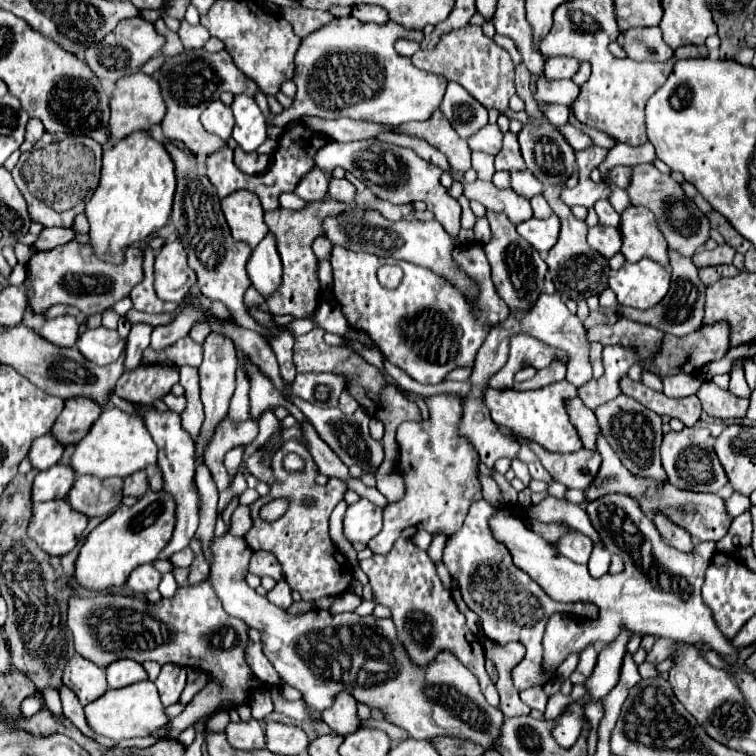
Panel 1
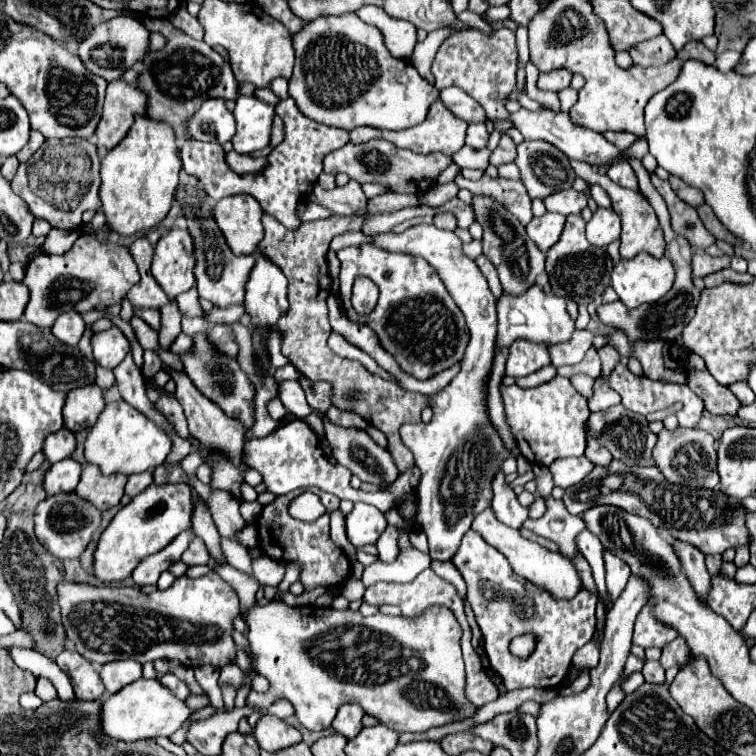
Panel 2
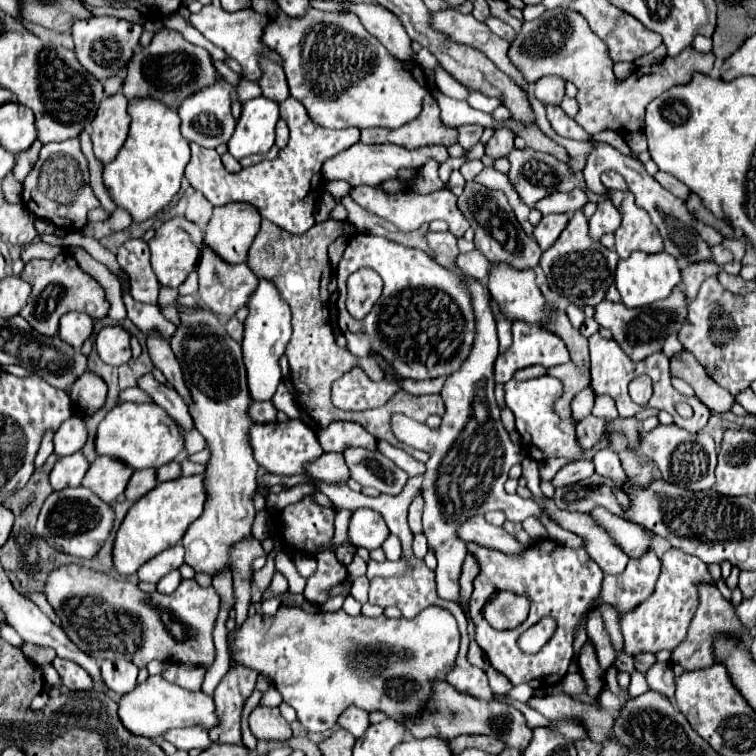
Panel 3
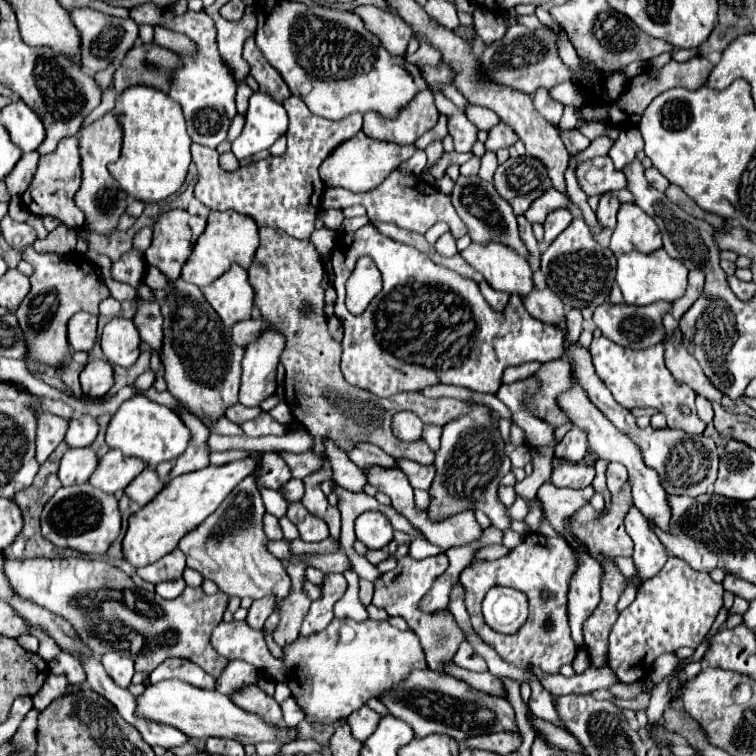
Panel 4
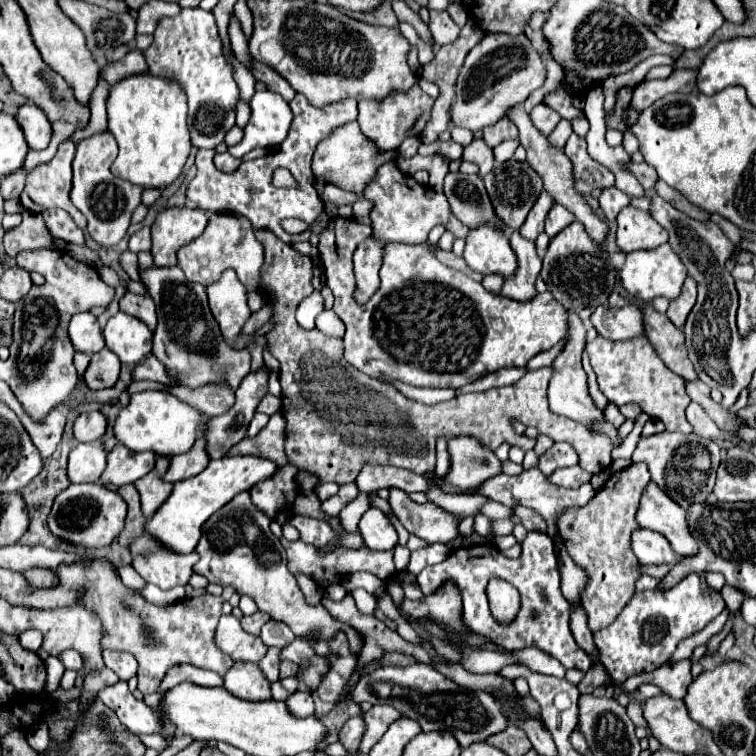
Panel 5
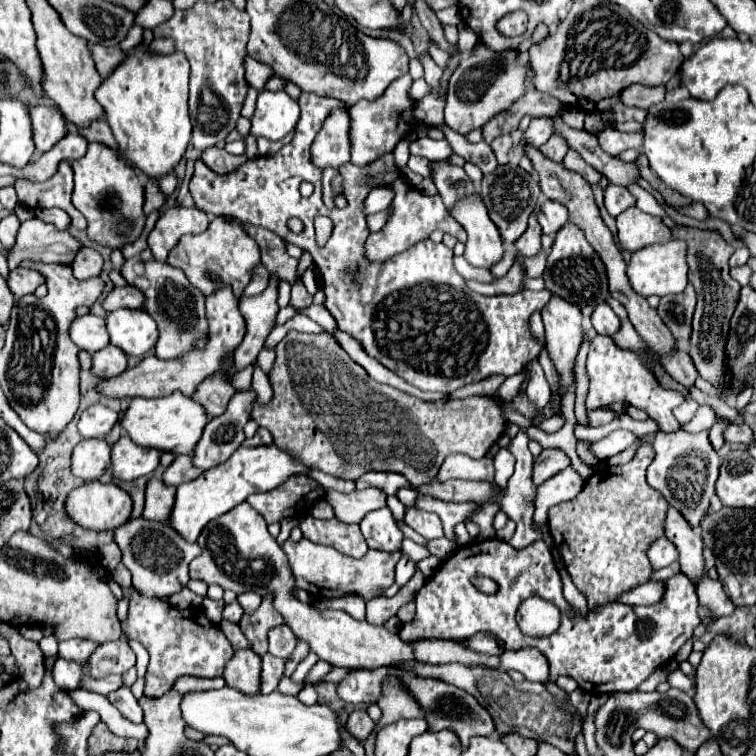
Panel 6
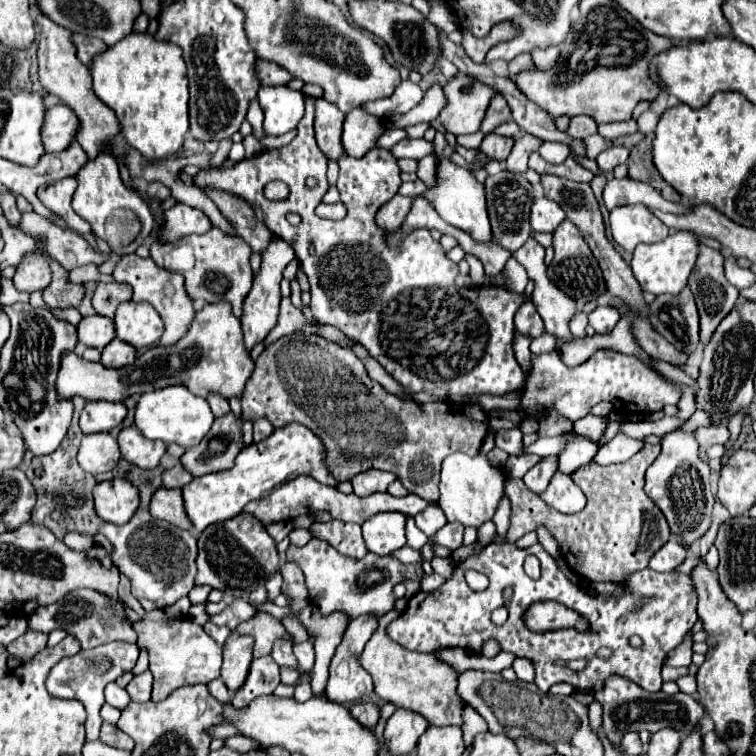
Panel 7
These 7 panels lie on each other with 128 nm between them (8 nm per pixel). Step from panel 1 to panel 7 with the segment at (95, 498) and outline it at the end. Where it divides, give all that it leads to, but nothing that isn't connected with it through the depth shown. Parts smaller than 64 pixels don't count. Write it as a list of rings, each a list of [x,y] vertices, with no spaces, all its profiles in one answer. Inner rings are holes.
[[[134,426],[122,428],[122,432],[118,434],[118,446],[120,446],[122,458],[142,470],[156,468],[160,458],[166,452],[164,442],[146,440],[144,436],[140,436],[140,432]]]

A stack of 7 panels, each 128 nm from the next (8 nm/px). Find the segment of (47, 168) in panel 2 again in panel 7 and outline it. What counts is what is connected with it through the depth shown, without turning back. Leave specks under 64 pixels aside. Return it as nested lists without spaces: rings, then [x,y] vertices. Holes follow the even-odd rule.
[[[68,176],[50,186],[38,188],[38,198],[48,210],[62,216],[70,230],[74,230],[78,234],[90,234],[90,224],[86,220],[82,220],[70,206],[74,190],[76,190],[76,178]]]

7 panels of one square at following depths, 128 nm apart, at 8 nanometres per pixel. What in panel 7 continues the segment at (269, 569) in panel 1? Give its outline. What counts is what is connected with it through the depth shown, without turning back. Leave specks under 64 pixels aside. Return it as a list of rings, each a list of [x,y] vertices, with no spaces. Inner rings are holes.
[[[278,572],[276,576],[268,578],[268,584],[266,584],[266,590],[268,590],[268,600],[274,600],[274,598],[280,594],[280,588],[282,588],[282,574]],[[256,612],[256,616],[252,616],[250,620],[238,624],[236,632],[244,632],[244,636],[252,636],[256,640],[254,656],[268,656],[274,640],[278,636],[286,636],[282,622],[266,612]]]

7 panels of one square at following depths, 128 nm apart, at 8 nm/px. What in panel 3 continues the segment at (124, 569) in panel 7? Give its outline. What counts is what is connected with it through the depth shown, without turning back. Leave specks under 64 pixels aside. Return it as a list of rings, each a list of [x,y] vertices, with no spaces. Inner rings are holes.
[[[176,544],[164,552],[160,552],[152,560],[148,560],[148,564],[142,564],[136,574],[138,574],[140,582],[154,582],[156,584],[168,570],[178,568],[182,562],[184,562],[184,546]]]

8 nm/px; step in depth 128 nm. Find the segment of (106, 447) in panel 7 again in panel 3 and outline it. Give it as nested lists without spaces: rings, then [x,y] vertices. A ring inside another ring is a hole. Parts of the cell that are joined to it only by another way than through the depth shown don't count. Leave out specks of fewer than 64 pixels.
[[[82,452],[58,458],[58,462],[54,464],[50,472],[50,484],[54,490],[62,490],[68,486],[80,486],[86,470],[88,470],[88,462]]]

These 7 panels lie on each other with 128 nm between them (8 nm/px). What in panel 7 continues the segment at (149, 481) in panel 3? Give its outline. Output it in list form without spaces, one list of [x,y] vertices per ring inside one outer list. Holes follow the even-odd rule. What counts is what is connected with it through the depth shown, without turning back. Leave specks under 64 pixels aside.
[[[158,488],[152,496],[152,502],[150,502],[150,516],[160,518],[160,520],[168,520],[170,524],[174,524],[178,528],[190,530],[190,524],[188,524],[188,518],[184,516],[182,506],[184,504],[182,504],[180,490]]]

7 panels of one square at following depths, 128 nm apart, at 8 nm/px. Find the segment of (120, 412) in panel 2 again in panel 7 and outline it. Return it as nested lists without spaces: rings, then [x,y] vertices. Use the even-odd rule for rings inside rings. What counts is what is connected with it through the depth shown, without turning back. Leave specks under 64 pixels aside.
[[[168,386],[164,390],[142,394],[136,404],[134,426],[148,438],[148,440],[162,440],[166,444],[178,444],[182,448],[196,446],[210,430],[214,422],[214,414],[208,402],[200,396],[194,396],[184,386]]]

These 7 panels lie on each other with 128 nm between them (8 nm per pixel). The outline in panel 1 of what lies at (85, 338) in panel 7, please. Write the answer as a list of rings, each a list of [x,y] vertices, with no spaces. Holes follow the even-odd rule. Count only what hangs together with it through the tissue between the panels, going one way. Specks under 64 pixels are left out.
[[[58,316],[46,320],[38,334],[56,346],[74,346],[78,338],[78,322],[74,316]]]

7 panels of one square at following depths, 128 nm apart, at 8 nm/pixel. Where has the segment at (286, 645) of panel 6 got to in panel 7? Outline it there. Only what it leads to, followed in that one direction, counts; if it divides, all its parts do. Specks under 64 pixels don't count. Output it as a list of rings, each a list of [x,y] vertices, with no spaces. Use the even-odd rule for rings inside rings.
[[[278,638],[274,648],[272,648],[272,658],[278,666],[292,666],[298,670],[298,664],[296,664],[296,658],[292,654],[292,640],[286,640],[286,638]]]

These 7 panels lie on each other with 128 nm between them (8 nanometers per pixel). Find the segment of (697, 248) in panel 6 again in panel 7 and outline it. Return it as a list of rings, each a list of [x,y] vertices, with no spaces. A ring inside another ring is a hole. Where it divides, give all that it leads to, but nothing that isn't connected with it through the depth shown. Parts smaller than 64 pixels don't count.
[[[706,244],[698,246],[698,260],[690,274],[688,286],[694,292],[698,312],[700,312],[700,346],[706,346],[710,342],[710,338],[716,332],[716,328],[720,326],[720,322],[724,320],[724,316],[728,316],[728,312],[734,308],[734,304],[738,300],[738,288],[734,288],[724,276],[724,262],[726,262],[726,256],[722,254],[722,250],[710,248]]]

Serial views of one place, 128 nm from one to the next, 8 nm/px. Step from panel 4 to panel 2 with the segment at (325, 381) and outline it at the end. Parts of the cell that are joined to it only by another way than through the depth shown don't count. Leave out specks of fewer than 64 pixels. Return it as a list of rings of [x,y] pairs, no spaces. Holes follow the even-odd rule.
[[[380,194],[374,198],[368,198],[366,202],[366,212],[360,216],[330,216],[314,222],[304,222],[296,230],[288,230],[284,224],[280,224],[276,218],[270,214],[262,216],[262,226],[264,226],[264,240],[258,246],[258,252],[268,256],[278,268],[284,272],[288,278],[288,302],[290,308],[286,314],[280,316],[278,328],[284,334],[282,336],[282,354],[294,364],[306,378],[310,380],[328,380],[334,386],[334,396],[332,402],[338,408],[348,408],[360,414],[366,422],[382,430],[388,438],[388,448],[392,454],[394,464],[398,466],[400,474],[408,468],[414,466],[412,452],[402,444],[398,428],[406,422],[420,422],[420,412],[426,406],[426,396],[416,394],[416,392],[406,392],[394,382],[382,380],[380,376],[370,374],[360,362],[340,358],[334,354],[326,338],[330,334],[330,324],[328,324],[328,308],[326,308],[326,298],[328,298],[328,286],[330,286],[330,276],[328,276],[328,264],[326,264],[326,250],[332,242],[334,236],[346,230],[360,230],[368,218],[374,214],[384,214],[384,212],[396,212],[400,208],[408,206],[418,206],[418,196],[414,194]]]

